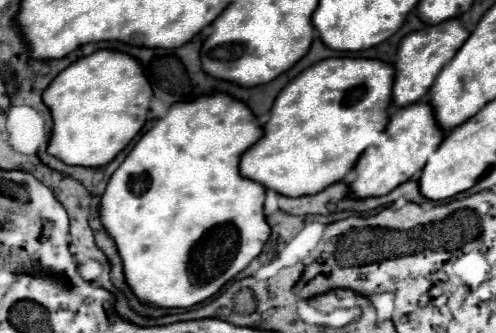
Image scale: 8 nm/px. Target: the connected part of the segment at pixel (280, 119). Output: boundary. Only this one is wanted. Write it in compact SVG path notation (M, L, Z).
M326 58L306 68L296 76L274 100L272 118L264 124L264 136L244 152L240 160L240 174L276 190L284 196L308 196L326 190L344 180L354 170L360 154L376 140L388 124L388 110L392 106L392 84L396 70L392 64L374 58Z

